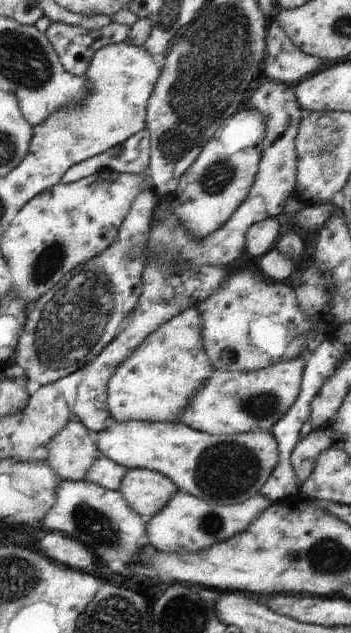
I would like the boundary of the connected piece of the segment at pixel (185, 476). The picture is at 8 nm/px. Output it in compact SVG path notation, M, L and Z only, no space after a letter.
M112 420L103 431L94 434L97 449L112 462L126 469L148 469L167 476L178 490L207 503L235 505L256 496L277 465L278 445L271 432L256 429L235 435L211 435L180 422Z

